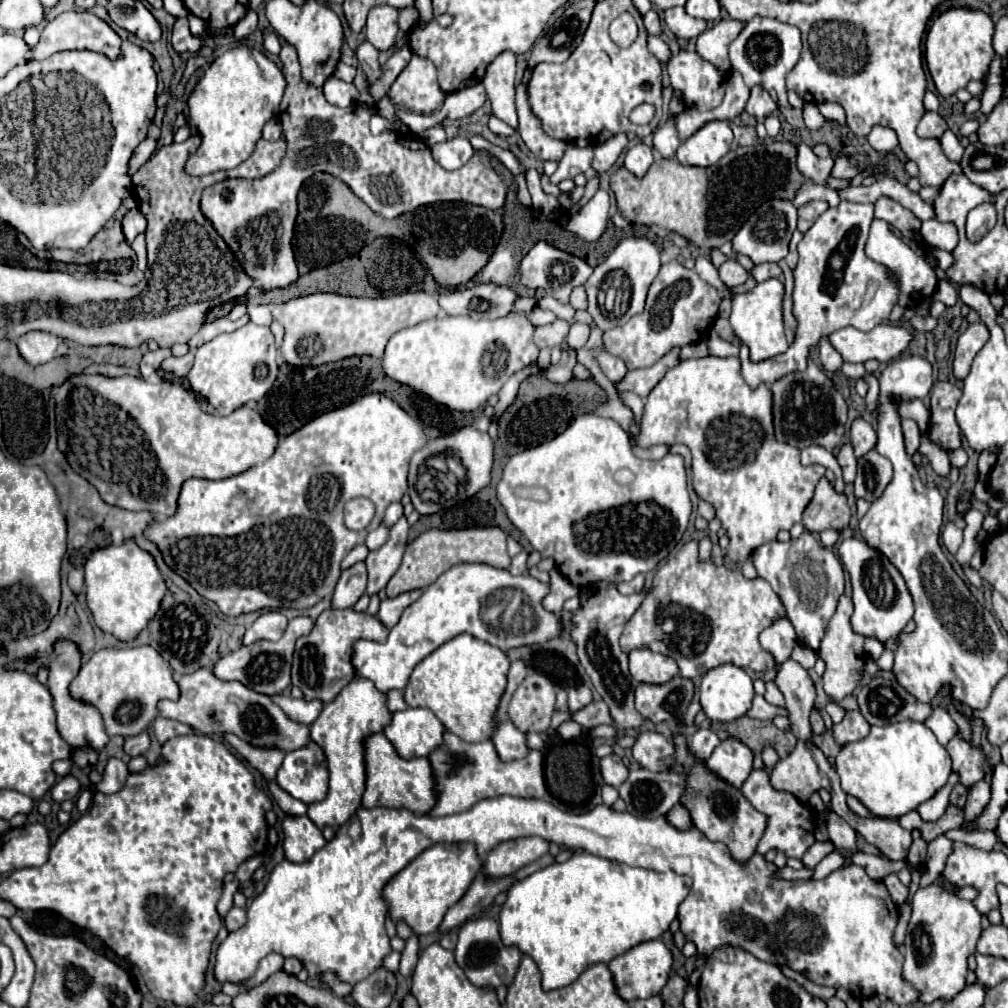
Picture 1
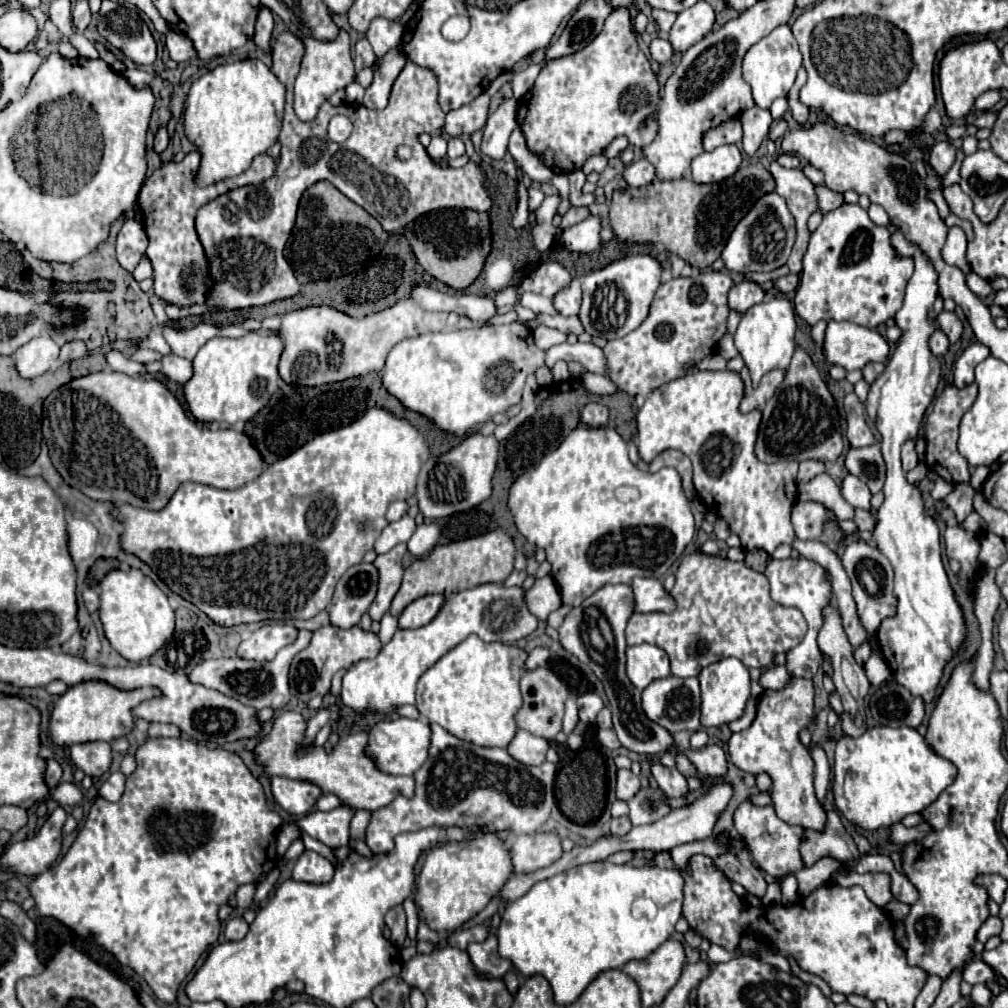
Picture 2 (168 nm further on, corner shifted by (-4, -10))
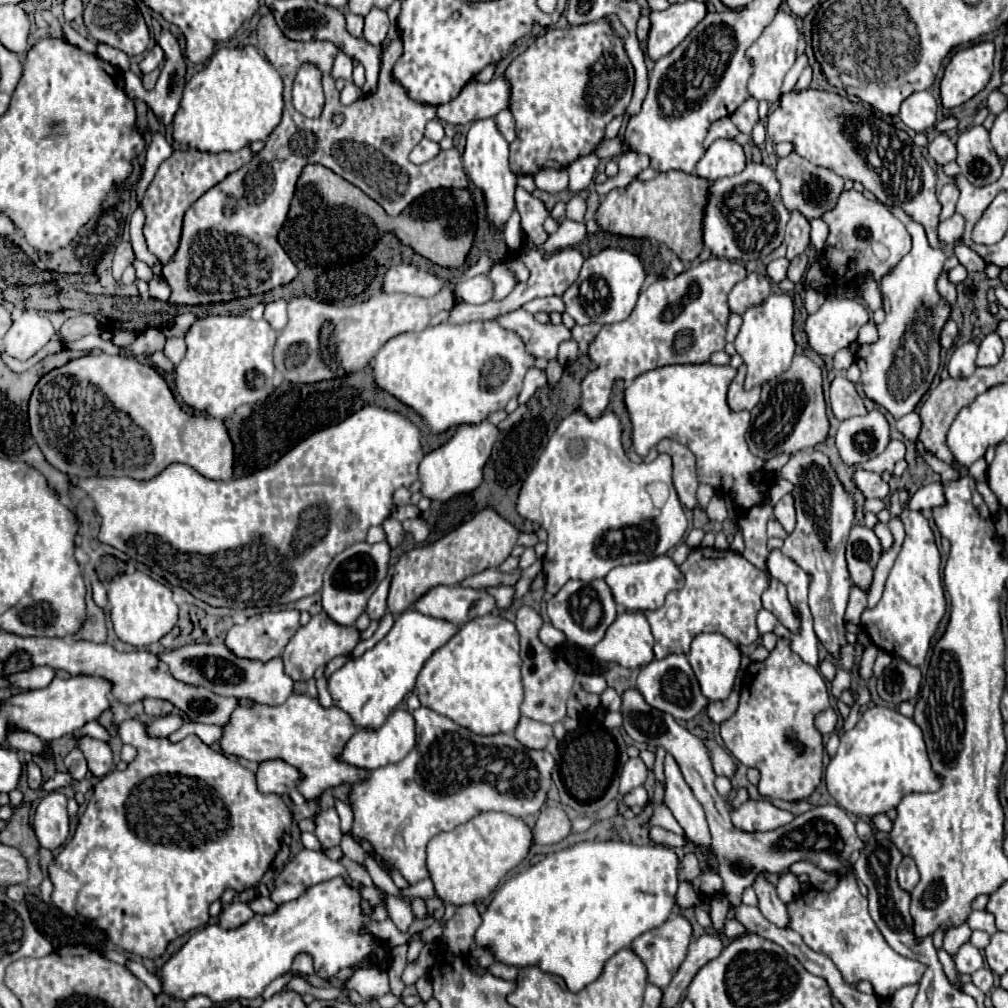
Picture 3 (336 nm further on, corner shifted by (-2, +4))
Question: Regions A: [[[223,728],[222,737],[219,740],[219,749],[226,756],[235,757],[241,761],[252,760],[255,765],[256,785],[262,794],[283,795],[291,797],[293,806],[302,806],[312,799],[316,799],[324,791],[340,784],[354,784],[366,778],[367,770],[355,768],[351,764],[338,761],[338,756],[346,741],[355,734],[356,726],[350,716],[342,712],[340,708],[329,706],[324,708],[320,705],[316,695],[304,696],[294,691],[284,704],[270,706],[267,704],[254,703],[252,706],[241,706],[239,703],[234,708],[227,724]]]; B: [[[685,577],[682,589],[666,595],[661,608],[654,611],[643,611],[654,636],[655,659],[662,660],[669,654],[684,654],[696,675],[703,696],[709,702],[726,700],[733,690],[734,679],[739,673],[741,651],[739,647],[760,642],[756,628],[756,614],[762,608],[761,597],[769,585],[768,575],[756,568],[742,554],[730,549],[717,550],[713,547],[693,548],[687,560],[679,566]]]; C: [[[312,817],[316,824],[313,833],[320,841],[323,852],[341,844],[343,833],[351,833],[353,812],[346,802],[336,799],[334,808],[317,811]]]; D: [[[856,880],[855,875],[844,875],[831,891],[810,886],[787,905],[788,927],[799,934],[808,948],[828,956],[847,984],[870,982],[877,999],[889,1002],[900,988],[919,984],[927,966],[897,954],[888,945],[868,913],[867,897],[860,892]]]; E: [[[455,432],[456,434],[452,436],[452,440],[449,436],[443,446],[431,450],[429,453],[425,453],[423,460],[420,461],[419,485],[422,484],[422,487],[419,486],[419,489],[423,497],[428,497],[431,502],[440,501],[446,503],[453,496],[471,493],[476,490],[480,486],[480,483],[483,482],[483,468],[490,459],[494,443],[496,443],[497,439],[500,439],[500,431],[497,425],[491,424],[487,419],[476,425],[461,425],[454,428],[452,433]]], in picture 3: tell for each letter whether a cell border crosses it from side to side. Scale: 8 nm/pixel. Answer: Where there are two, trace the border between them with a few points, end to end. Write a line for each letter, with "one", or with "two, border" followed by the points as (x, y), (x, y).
A: two, border (255, 765), (264, 759), (272, 758), (290, 763), (301, 775), (294, 786), (308, 801)
B: two, border (738, 647), (722, 633), (716, 631), (700, 632), (690, 642), (687, 654)
C: two, border (335, 807), (340, 829), (343, 832)
D: one
E: one

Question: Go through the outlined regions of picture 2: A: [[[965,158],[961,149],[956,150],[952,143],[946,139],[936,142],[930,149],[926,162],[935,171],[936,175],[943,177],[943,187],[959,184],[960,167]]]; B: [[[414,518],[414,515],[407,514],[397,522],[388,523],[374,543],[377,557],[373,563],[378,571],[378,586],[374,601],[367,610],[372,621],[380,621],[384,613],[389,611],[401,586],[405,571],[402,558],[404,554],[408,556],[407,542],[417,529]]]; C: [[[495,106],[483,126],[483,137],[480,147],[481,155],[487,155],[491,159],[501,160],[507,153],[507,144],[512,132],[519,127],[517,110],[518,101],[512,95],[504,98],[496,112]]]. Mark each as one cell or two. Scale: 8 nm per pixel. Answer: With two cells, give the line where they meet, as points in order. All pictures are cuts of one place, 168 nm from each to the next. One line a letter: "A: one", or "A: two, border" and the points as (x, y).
A: two, border (957, 150), (954, 161), (942, 176)
B: two, border (406, 543), (397, 543), (384, 553), (377, 555)
C: one

